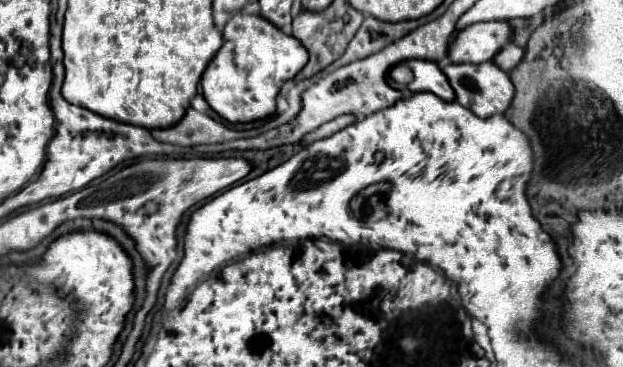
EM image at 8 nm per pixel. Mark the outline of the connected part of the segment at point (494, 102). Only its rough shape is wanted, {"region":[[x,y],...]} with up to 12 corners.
{"region":[[494,62],[448,64],[456,102],[480,118],[504,114],[510,76]]}

